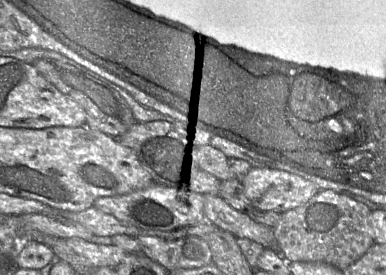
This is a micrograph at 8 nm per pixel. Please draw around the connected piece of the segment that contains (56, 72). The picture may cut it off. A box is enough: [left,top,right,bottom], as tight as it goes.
[33,59,137,138]

